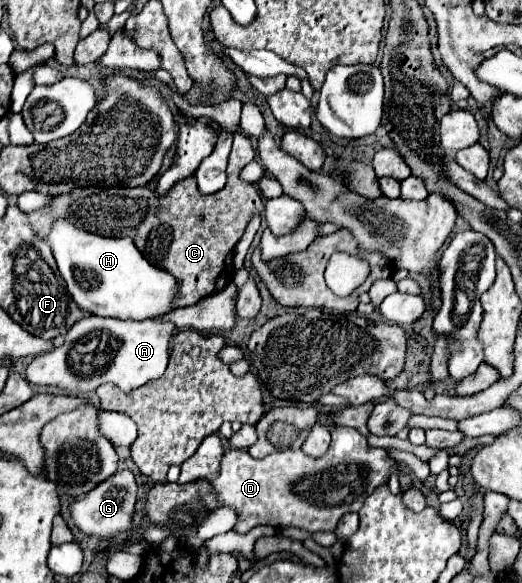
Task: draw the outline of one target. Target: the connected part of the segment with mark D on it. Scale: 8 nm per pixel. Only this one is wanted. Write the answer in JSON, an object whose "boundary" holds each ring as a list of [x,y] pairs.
{"boundary":[[[335,427],[329,451],[321,459],[309,459],[299,451],[277,451],[263,459],[251,457],[245,449],[227,449],[221,461],[221,473],[211,481],[215,493],[203,497],[207,509],[231,505],[239,511],[239,521],[233,527],[237,533],[247,533],[257,525],[297,527],[307,533],[329,533],[337,529],[337,521],[345,513],[359,511],[365,499],[389,481],[401,467],[387,455],[385,449],[369,447],[367,437],[357,429]]]}

